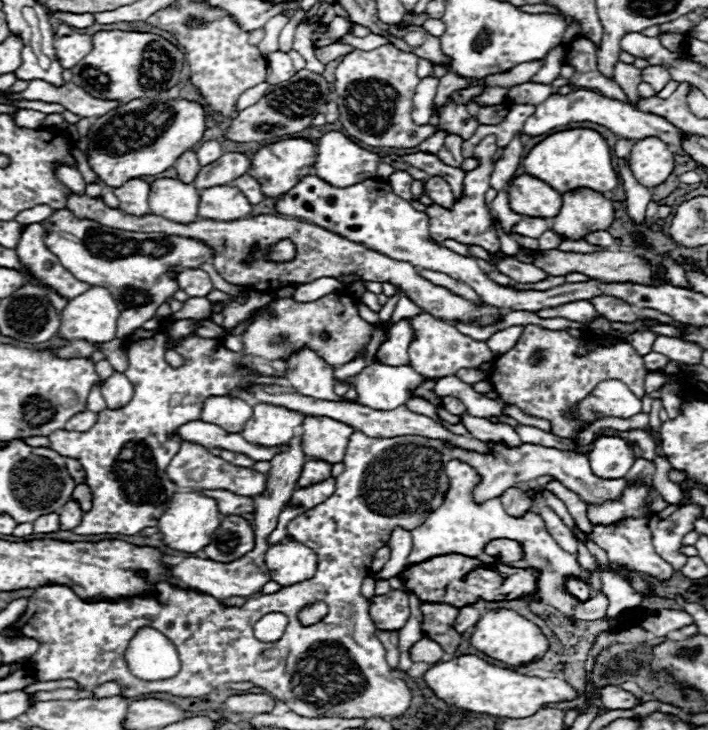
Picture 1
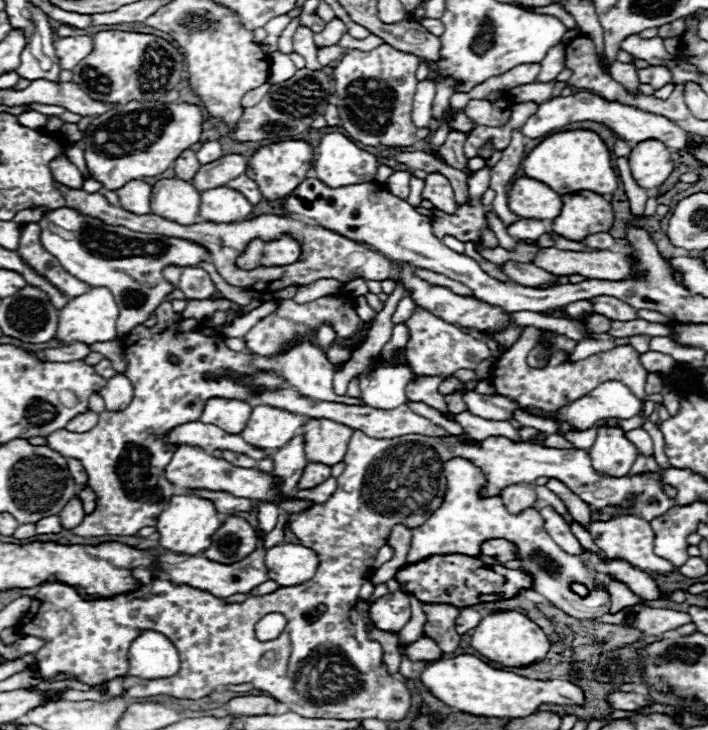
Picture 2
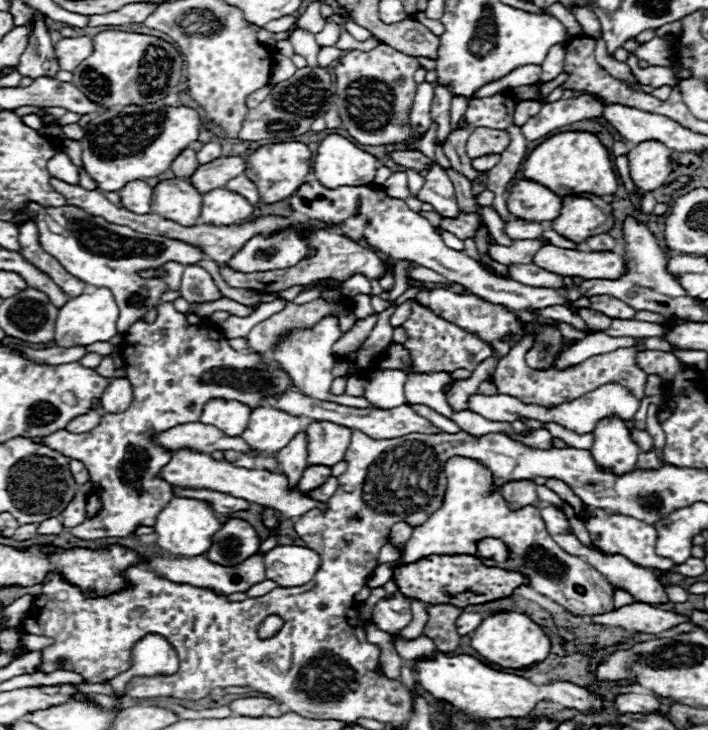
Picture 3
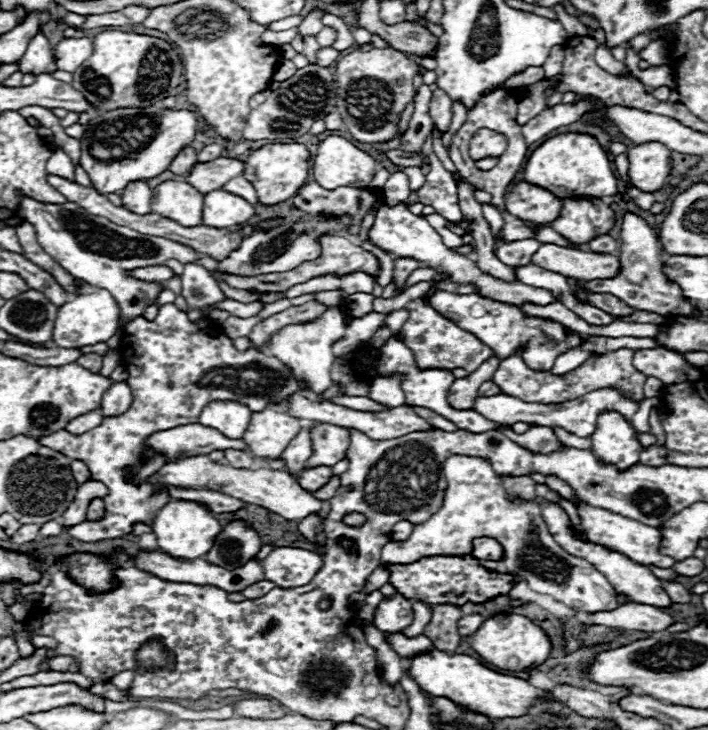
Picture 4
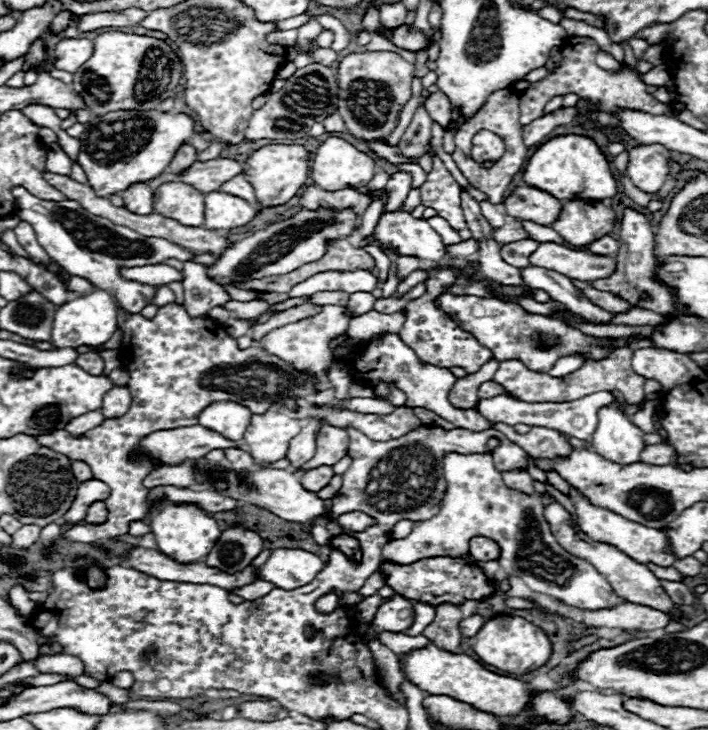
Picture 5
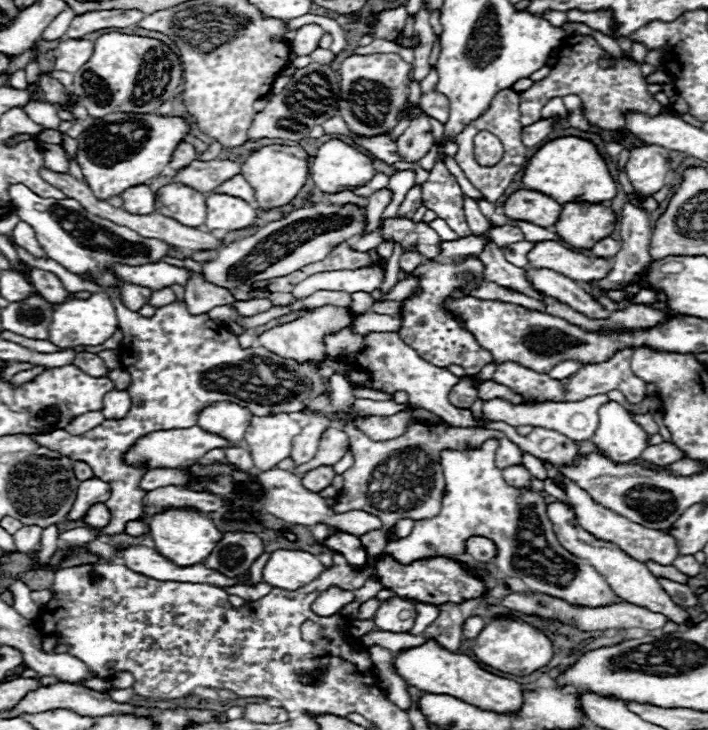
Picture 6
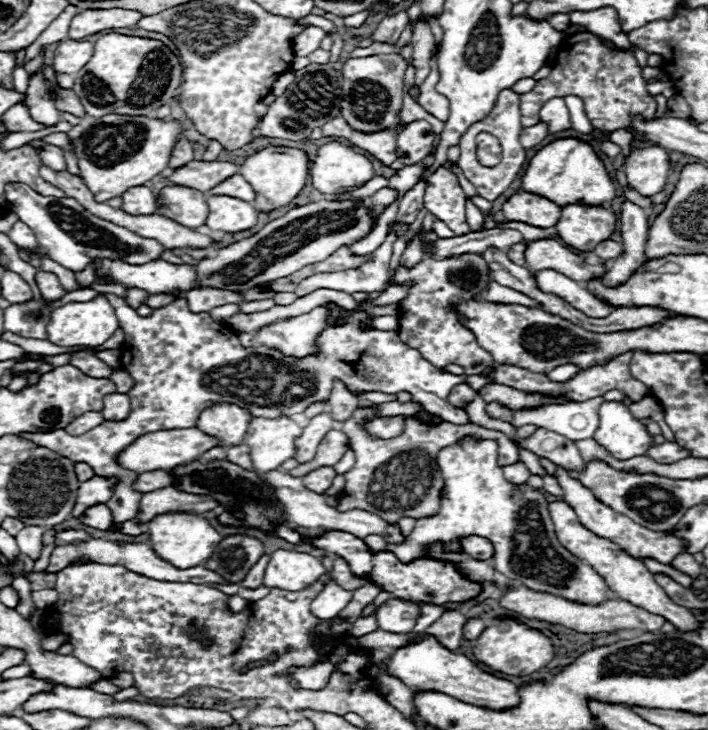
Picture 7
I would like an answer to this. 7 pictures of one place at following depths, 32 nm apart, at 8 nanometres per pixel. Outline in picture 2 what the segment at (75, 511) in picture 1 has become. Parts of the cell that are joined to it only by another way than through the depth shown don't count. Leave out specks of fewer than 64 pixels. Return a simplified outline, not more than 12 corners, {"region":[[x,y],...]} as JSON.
{"region":[[78,498],[60,512],[64,530],[76,528],[84,518]]}

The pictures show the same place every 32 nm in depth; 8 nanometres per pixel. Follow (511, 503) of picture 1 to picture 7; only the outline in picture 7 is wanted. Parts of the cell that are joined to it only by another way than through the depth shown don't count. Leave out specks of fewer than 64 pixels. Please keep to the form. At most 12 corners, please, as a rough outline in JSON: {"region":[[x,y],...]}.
{"region":[[522,462],[504,468],[512,484],[526,484],[530,472]]}

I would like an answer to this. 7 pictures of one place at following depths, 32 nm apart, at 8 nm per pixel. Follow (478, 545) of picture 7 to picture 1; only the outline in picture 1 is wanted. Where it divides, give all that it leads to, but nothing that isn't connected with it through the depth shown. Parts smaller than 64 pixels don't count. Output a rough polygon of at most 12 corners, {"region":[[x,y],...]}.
{"region":[[508,538],[492,540],[484,548],[502,564],[522,558],[518,542]]}

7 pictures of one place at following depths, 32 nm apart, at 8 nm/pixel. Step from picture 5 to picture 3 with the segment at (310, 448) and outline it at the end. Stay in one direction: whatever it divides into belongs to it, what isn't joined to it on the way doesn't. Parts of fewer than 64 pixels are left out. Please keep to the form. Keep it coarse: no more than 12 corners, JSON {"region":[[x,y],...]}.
{"region":[[300,432],[280,454],[278,470],[296,486],[306,464],[306,434]]}

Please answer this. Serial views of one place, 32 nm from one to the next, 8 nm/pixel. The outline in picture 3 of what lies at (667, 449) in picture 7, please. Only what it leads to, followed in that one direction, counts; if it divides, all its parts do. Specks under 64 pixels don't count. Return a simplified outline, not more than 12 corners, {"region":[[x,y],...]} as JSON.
{"region":[[640,454],[636,460],[636,470],[656,470],[662,464],[656,454]]}

